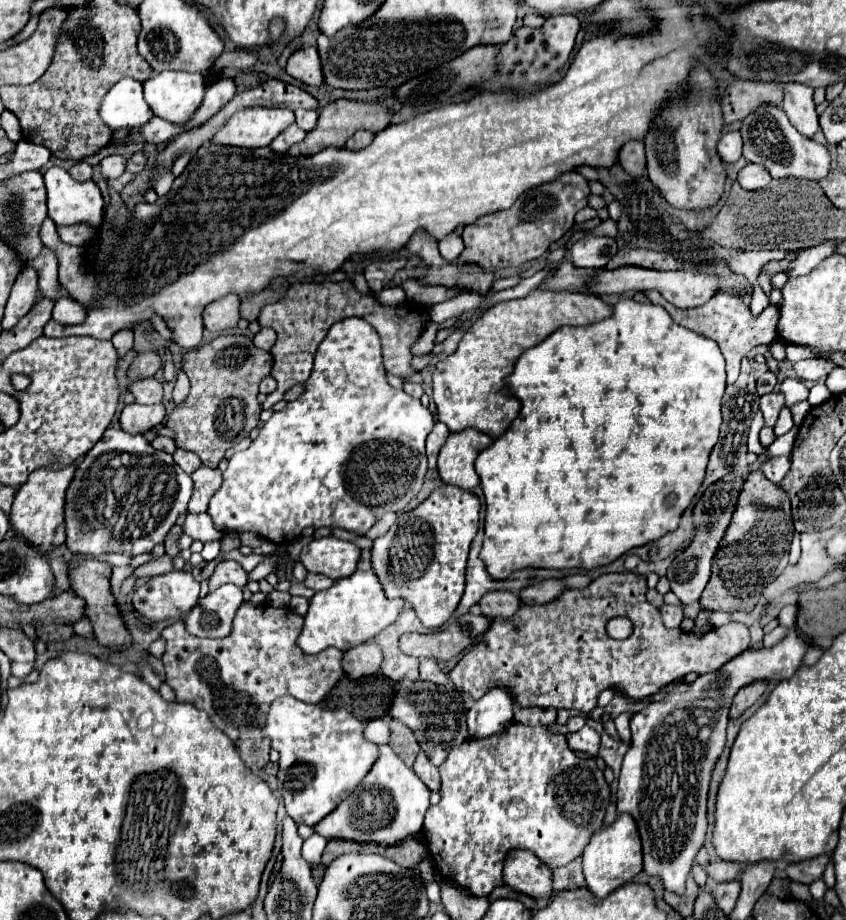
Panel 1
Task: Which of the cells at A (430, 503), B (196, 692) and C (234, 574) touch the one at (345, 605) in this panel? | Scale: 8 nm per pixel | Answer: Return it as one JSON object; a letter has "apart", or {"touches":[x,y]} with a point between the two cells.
{"A":{"touches":[383,589]},"B":{"touches":[316,653]},"C":"apart"}

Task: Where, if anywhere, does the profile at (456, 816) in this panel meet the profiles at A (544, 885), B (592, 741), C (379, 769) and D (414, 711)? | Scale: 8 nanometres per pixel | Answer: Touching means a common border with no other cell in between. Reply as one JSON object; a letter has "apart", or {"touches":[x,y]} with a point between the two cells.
{"A":{"touches":[525,849]},"B":{"touches":[568,744]},"C":{"touches":[423,819]},"D":{"touches":[451,750]}}

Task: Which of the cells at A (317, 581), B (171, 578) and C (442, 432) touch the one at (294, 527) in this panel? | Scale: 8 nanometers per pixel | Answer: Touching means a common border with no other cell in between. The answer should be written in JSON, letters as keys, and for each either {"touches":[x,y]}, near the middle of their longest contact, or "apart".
{"A":"apart","B":"apart","C":{"touches":[424,444]}}

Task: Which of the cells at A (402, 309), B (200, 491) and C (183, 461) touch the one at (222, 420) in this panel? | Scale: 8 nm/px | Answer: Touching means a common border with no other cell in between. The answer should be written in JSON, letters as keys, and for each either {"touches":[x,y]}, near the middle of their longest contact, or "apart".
{"A":{"touches":[272,362]},"B":{"touches":[209,466]},"C":{"touches":[192,452]}}

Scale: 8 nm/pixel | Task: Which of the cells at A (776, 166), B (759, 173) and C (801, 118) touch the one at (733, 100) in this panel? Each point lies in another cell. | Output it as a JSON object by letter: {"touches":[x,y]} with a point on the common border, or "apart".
{"A":{"touches":[758,108]},"B":"apart","C":{"touches":[783,94]}}

